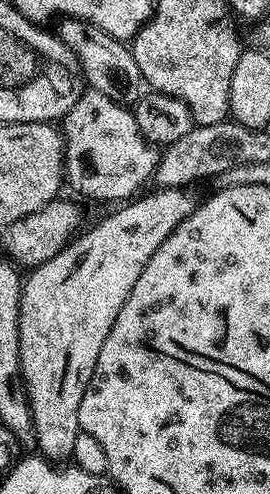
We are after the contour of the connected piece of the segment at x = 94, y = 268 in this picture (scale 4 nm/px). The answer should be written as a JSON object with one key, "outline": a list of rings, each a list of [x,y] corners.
{"outline":[[[164,186],[152,189],[152,194],[147,194],[148,192],[140,193],[134,200],[115,208],[120,208],[120,210],[115,210],[112,214],[105,215],[96,226],[85,231],[80,238],[77,238],[78,236],[72,237],[66,245],[60,247],[52,258],[42,262],[40,266],[34,267],[28,273],[31,275],[26,275],[23,278],[23,292],[21,304],[19,305],[19,368],[27,391],[27,398],[31,401],[31,415],[35,425],[35,442],[37,447],[39,446],[40,450],[38,451],[42,455],[52,460],[67,460],[71,458],[73,443],[77,441],[77,436],[81,432],[79,429],[81,400],[85,396],[85,388],[97,368],[97,356],[101,356],[101,344],[105,344],[105,336],[109,336],[109,332],[117,320],[117,312],[121,312],[121,308],[125,308],[125,300],[129,296],[129,292],[133,292],[133,284],[137,284],[137,276],[141,276],[141,272],[145,272],[145,264],[149,264],[153,252],[157,252],[157,248],[161,248],[161,244],[165,244],[167,237],[195,211],[197,197],[195,198],[192,190],[194,189],[186,186]]]}

